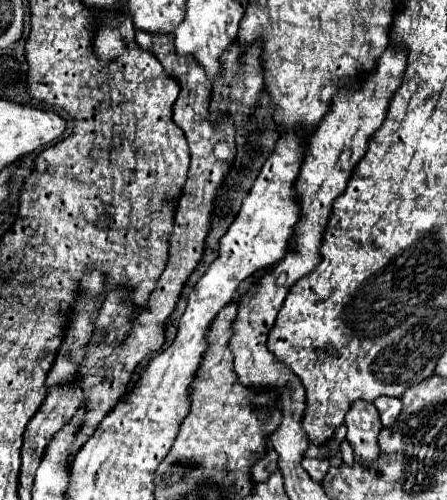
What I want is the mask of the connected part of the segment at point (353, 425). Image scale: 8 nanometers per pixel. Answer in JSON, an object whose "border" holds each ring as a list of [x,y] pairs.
{"border":[[[356,401],[346,415],[346,427],[346,441],[354,449],[354,459],[360,465],[370,467],[380,455],[378,433],[382,431],[382,423],[378,419],[376,407],[366,401]]]}

